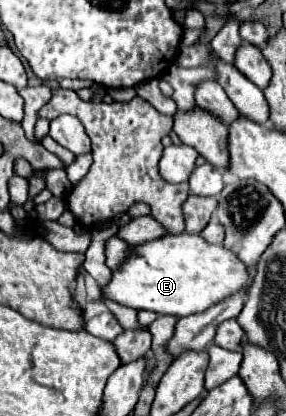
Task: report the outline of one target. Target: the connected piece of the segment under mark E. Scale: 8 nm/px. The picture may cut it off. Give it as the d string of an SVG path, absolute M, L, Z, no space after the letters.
M167 234L147 244L135 246L135 254L113 272L103 296L131 306L135 310L153 310L157 314L189 316L199 314L251 286L249 268L223 244L209 244L199 234Z

